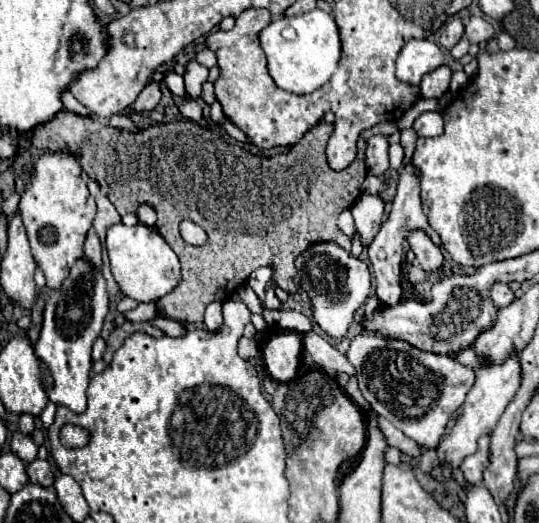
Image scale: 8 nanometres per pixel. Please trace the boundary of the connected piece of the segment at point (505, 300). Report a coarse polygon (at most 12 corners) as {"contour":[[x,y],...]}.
{"contour":[[503,282],[493,284],[491,300],[497,308],[509,306],[515,298]]}

